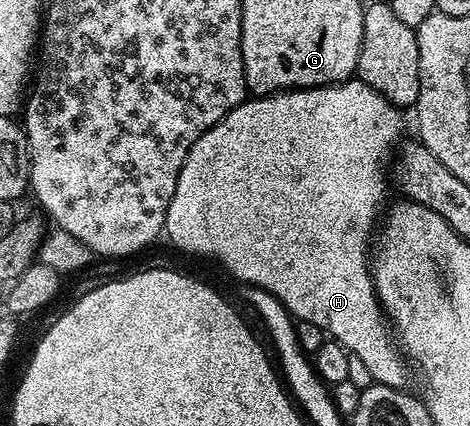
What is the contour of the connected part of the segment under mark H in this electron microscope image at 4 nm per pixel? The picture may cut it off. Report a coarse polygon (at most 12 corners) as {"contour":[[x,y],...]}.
{"contour":[[359,79],[246,99],[163,230],[371,370],[365,232],[402,140]]}

